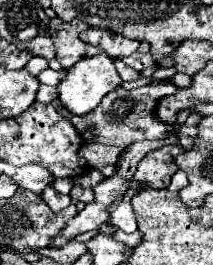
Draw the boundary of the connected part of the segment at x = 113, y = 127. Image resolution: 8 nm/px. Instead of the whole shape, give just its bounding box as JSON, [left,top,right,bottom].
[57,82,179,176]

